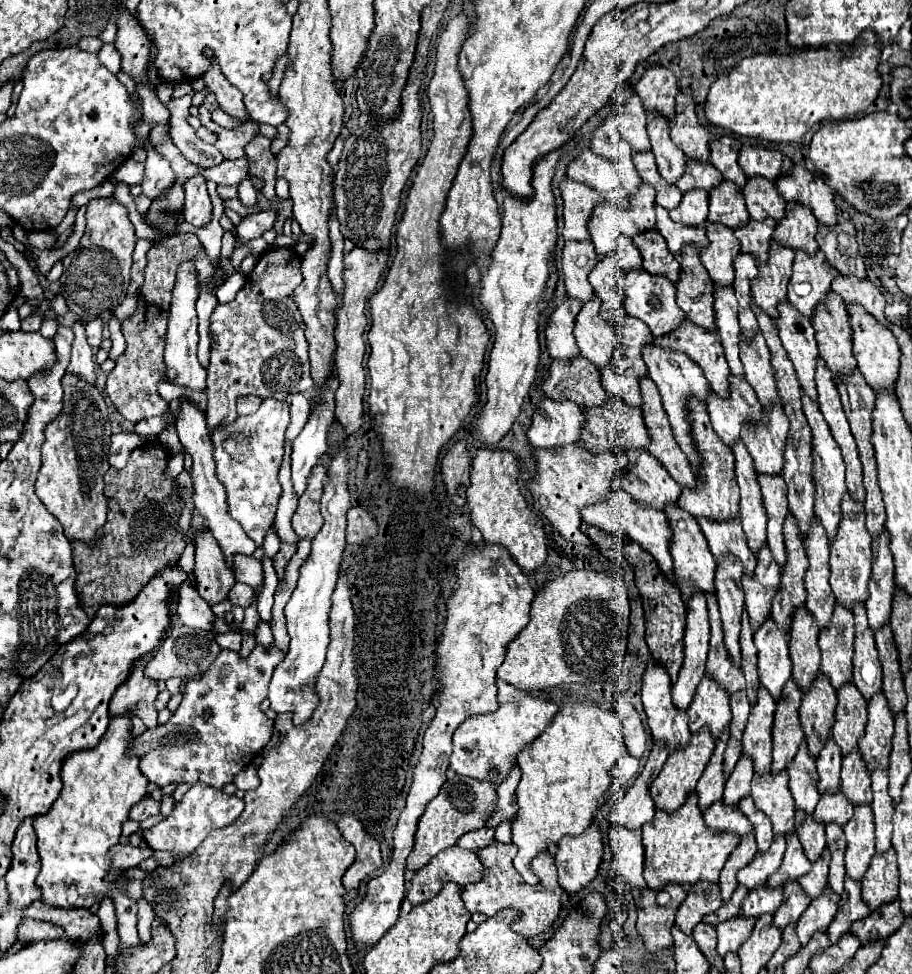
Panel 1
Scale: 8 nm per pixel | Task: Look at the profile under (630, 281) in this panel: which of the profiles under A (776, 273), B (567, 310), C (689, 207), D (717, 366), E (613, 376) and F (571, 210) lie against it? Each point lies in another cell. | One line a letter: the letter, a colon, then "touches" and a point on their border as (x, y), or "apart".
A: apart
B: apart
C: apart
D: touches (670, 331)
E: touches (643, 321)
F: apart

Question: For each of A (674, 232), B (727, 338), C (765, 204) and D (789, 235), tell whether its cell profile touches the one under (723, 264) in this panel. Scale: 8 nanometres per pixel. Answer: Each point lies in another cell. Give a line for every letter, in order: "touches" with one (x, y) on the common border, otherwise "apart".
A: touches (707, 237)
B: touches (723, 286)
C: apart
D: apart

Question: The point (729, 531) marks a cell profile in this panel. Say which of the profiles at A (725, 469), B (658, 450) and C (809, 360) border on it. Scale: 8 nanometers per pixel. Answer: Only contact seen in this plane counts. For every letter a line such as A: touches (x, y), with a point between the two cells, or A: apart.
A: touches (717, 521)
B: apart
C: apart

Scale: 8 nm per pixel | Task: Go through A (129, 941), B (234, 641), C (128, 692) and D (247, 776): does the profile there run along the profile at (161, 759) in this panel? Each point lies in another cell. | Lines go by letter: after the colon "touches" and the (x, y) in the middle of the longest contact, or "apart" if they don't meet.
A: touches (139, 759)
B: touches (230, 649)
C: touches (151, 728)
D: touches (241, 770)

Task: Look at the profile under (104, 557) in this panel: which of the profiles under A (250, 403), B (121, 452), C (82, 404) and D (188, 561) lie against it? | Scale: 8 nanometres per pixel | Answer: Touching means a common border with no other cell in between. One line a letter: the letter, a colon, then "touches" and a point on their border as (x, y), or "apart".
A: apart
B: touches (127, 458)
C: touches (105, 516)
D: touches (183, 550)

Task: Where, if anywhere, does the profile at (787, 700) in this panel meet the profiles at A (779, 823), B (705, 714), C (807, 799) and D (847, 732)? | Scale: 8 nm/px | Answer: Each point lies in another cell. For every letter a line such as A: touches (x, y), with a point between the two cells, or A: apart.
A: touches (776, 774)
B: apart
C: touches (794, 755)
D: apart

